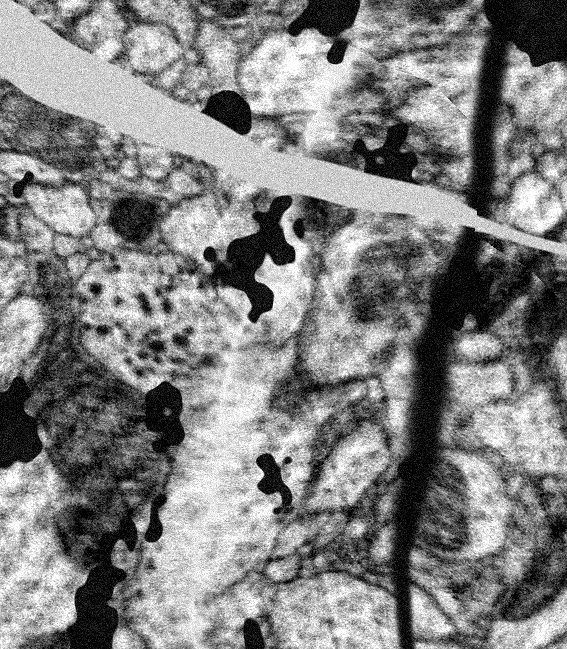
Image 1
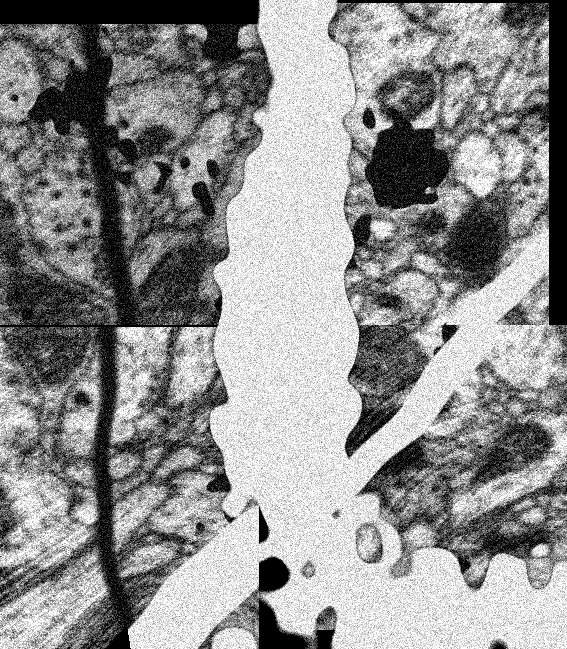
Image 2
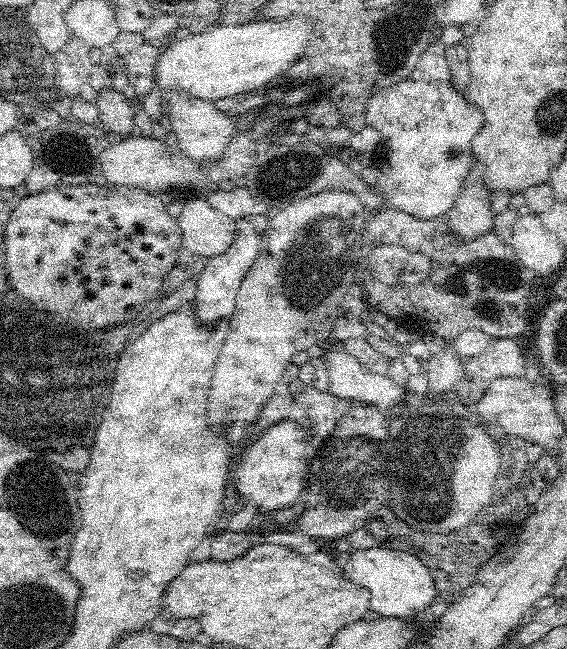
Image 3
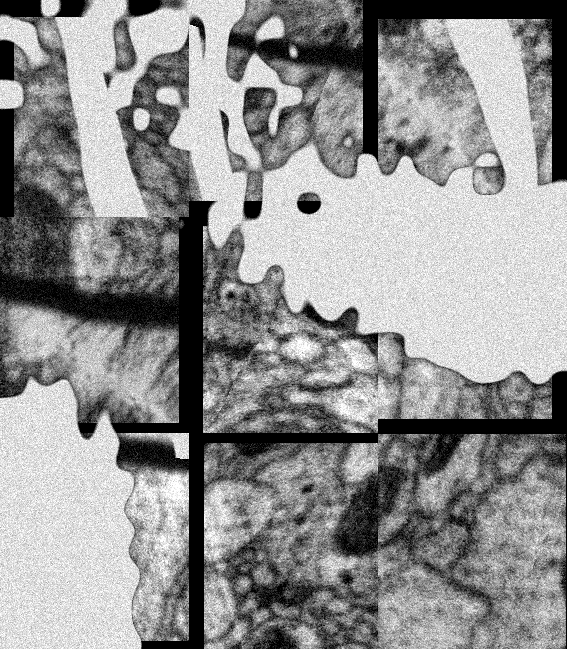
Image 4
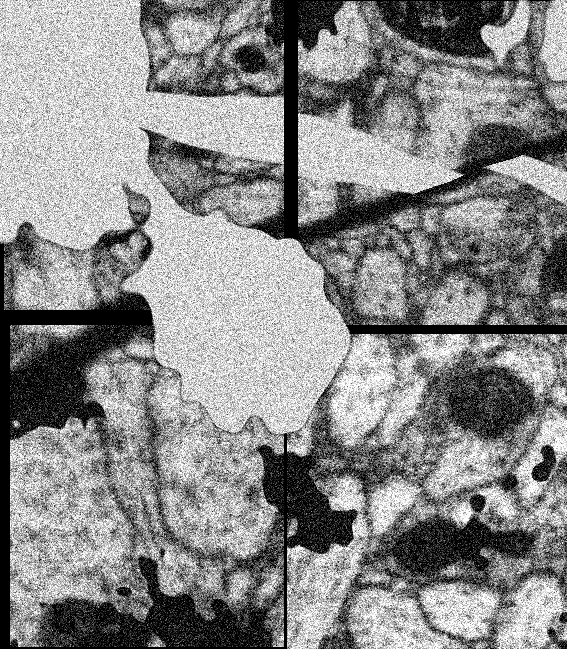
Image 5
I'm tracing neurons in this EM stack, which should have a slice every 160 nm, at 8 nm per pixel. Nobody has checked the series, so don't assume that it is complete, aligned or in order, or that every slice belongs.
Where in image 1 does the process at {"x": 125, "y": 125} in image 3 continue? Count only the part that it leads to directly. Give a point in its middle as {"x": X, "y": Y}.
{"x": 154, "y": 161}

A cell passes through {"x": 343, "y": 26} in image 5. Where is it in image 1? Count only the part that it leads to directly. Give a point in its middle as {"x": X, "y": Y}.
{"x": 290, "y": 72}

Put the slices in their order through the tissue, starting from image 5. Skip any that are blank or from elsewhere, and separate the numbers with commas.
5, 2, 1, 3, 4

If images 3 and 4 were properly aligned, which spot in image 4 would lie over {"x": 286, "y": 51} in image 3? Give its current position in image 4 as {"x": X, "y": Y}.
{"x": 277, "y": 509}

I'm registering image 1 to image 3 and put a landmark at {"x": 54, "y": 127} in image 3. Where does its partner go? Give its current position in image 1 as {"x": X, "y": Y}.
{"x": 108, "y": 195}

